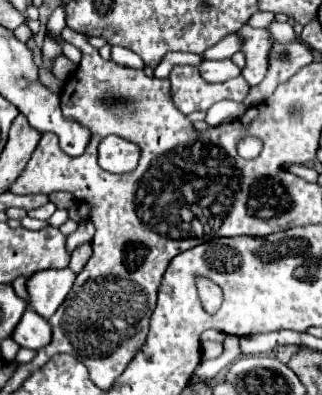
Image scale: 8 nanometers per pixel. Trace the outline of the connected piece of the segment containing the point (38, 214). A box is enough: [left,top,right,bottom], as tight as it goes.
[28,201,56,219]

